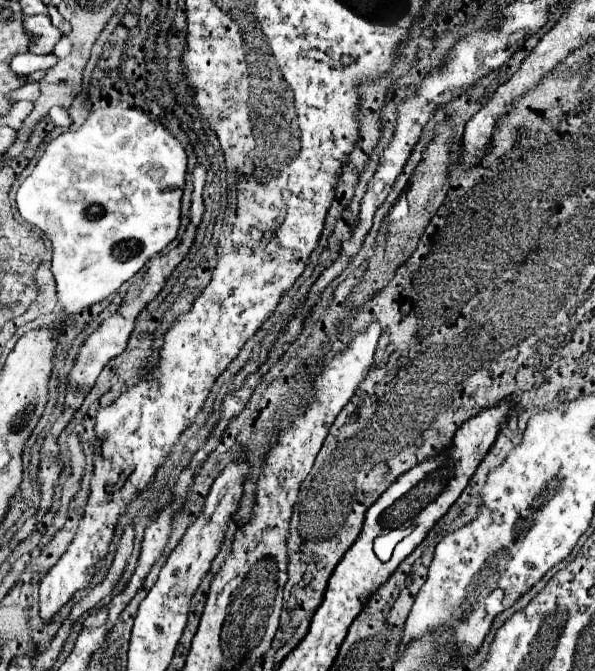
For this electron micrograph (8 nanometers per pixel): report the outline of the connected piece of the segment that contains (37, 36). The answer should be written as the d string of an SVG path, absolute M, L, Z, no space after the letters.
M31 15L23 21L25 33L31 39L29 51L31 53L51 53L55 43L61 39L61 33L51 25L51 19L47 15Z

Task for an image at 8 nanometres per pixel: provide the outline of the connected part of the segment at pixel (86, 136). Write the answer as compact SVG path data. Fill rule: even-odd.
M115 107L93 111L77 131L61 133L45 147L33 173L19 187L15 201L21 217L39 227L53 243L51 271L57 281L63 319L115 293L177 237L185 175L187 153L183 145L161 123L137 109Z

